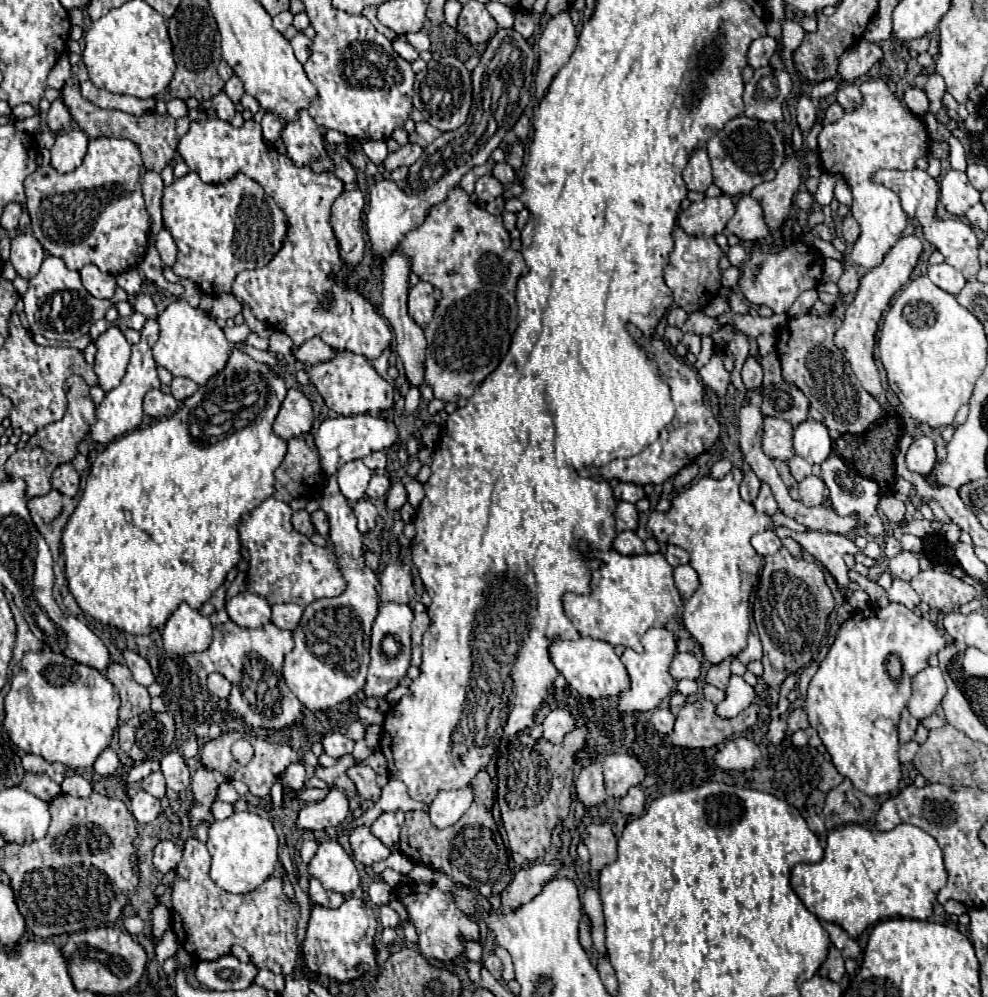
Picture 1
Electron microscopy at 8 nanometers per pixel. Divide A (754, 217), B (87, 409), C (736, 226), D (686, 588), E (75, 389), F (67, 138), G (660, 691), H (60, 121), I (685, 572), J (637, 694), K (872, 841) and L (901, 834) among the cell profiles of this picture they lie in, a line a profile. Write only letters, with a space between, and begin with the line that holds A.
A C
B E
D I
F
G J
H
K L

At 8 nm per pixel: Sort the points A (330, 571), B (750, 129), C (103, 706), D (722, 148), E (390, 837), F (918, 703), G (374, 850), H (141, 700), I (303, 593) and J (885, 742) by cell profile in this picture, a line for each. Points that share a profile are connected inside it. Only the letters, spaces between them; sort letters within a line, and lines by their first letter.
A I
B D
C
E
F
G
H
J

